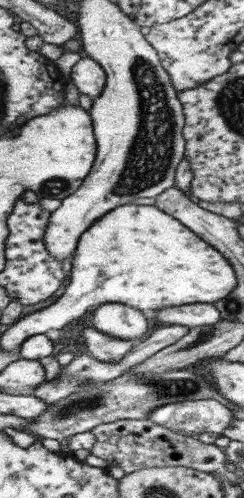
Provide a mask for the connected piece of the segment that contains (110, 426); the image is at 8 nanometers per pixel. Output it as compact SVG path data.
M148 417L144 419L119 419L92 428L97 439L90 454L104 459L109 465L118 465L129 474L144 468L183 465L198 471L221 471L227 462L226 455L216 444L202 443L197 437L172 431Z

